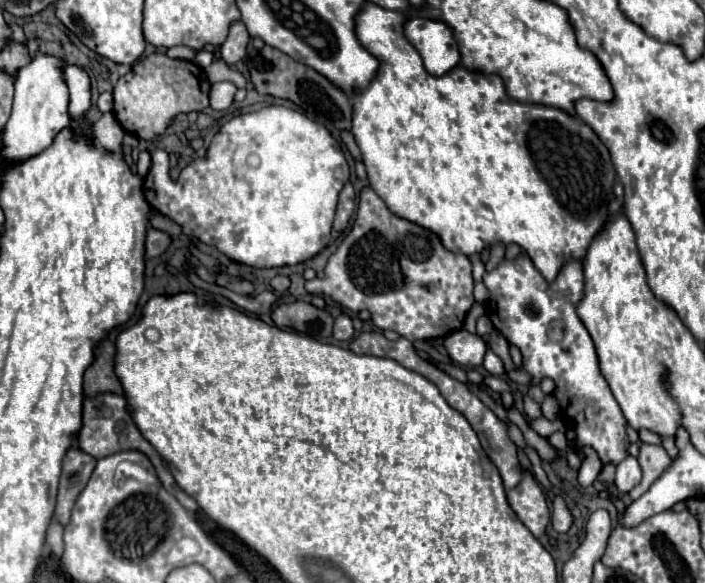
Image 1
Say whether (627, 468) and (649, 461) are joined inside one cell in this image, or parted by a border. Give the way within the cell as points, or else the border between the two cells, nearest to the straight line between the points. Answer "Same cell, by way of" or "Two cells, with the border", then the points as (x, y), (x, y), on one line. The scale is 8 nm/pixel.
Two cells, with the border (629, 493), (642, 480), (643, 473), (637, 458)

